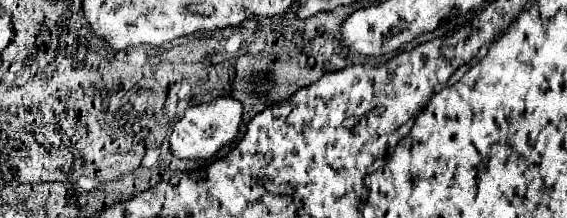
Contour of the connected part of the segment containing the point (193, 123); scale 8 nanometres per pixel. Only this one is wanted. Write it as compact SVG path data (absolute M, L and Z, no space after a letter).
M220 96L204 104L190 106L186 114L176 122L172 136L170 136L170 150L176 158L190 158L190 160L208 160L214 156L222 146L232 144L238 136L242 120L242 104L230 96Z

